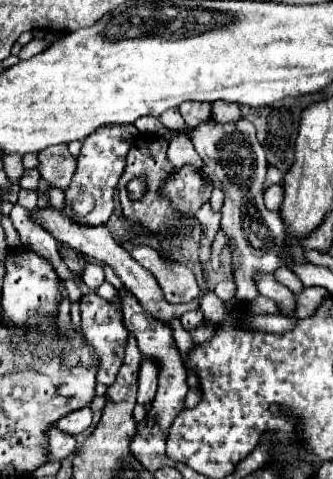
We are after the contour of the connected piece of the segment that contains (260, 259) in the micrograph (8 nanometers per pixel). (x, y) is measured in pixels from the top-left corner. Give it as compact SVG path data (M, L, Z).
M240 120L236 124L220 124L220 122L208 122L208 124L200 124L194 132L192 138L196 152L200 154L204 166L202 172L212 180L212 184L216 188L220 188L224 192L224 206L222 206L222 228L228 236L228 244L230 244L230 254L232 254L232 276L236 280L236 298L250 302L258 296L258 290L254 286L252 276L256 272L274 272L284 264L284 256L280 256L280 252L284 250L284 222L280 220L278 212L270 212L264 206L262 200L262 182L266 176L266 158L264 158L264 150L260 146L260 142L256 140L256 130L248 120Z

